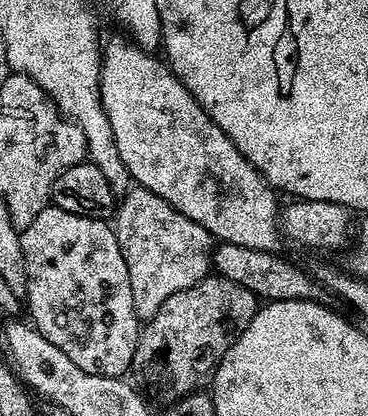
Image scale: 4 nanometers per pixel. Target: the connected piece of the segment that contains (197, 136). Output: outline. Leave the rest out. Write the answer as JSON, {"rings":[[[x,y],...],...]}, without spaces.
{"rings":[[[118,33],[111,40],[106,40],[103,47],[103,69],[99,78],[99,92],[101,93],[101,101],[105,113],[109,117],[109,123],[113,125],[114,140],[117,141],[117,151],[121,153],[121,161],[125,161],[125,167],[129,169],[132,180],[138,186],[149,189],[153,193],[157,193],[157,197],[161,197],[165,201],[169,201],[169,205],[173,205],[182,215],[189,217],[189,221],[197,221],[197,225],[201,225],[210,233],[219,243],[232,243],[233,245],[245,245],[245,249],[261,249],[262,251],[278,252],[279,239],[281,240],[281,203],[278,203],[276,192],[271,184],[263,180],[263,175],[251,162],[239,152],[237,145],[233,145],[233,141],[229,141],[229,137],[224,131],[216,125],[214,121],[205,113],[205,109],[193,97],[193,93],[189,93],[189,89],[185,89],[185,85],[179,78],[171,72],[170,67],[162,58],[158,59],[158,54],[150,51],[144,51],[132,43],[126,34]]]}

